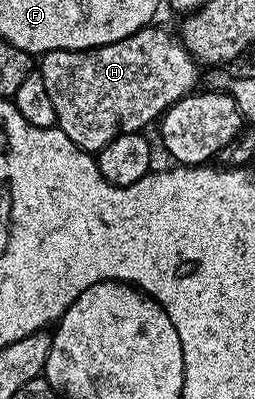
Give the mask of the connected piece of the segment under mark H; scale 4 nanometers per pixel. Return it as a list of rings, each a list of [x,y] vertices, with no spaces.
[[[153,24],[144,26],[139,32],[127,36],[115,44],[97,46],[94,50],[52,50],[51,52],[40,55],[39,73],[43,76],[43,84],[51,96],[51,104],[55,108],[55,116],[57,117],[56,127],[64,132],[79,149],[96,152],[102,150],[107,144],[111,144],[111,140],[115,140],[121,134],[136,134],[144,131],[146,129],[144,126],[147,125],[148,122],[156,123],[168,106],[174,106],[176,102],[182,101],[186,96],[194,93],[195,87],[199,82],[199,63],[197,59],[190,56],[187,52],[187,48],[181,42],[180,37],[173,35],[172,38],[167,31],[156,30],[155,27],[156,25]]]

